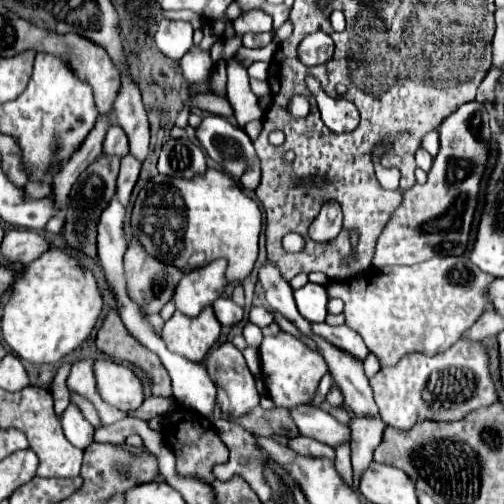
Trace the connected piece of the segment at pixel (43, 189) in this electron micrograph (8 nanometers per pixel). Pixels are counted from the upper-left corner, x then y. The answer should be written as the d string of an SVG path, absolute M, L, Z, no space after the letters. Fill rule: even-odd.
M28 182L28 184L24 186L24 190L26 190L26 194L32 196L32 198L44 198L46 194L52 192L52 184L48 184L48 182Z

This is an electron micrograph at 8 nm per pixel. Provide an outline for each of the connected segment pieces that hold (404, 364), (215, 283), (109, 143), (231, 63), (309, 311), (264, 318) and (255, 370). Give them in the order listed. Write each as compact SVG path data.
M462 336L446 352L434 356L420 352L406 354L396 366L380 368L380 372L370 378L370 386L382 420L388 426L408 430L422 418L450 422L496 402L498 394L488 366L490 356L482 342L472 342Z
M214 260L204 268L186 272L172 296L176 310L190 318L198 316L224 292L226 286L224 272L226 272L226 260Z
M112 126L106 134L104 140L104 152L106 154L116 154L116 156L126 156L128 154L128 138L124 136L124 130L120 126Z
M230 58L227 61L227 98L234 110L234 116L238 126L244 128L250 120L260 120L264 111L258 104L257 96L250 88L248 72L238 62L238 58Z
M308 282L304 288L294 290L294 300L300 310L300 314L308 322L324 322L326 318L326 304L328 304L328 294L326 288L320 284Z
M252 306L252 310L250 310L250 322L254 322L254 324L260 326L260 328L264 328L264 326L268 326L272 320L274 320L274 318L272 318L272 314L270 314L268 308L264 308L264 306Z
M247 347L243 351L243 356L246 360L246 364L251 371L252 374L260 374L261 373L261 365L260 365L260 358L259 358L258 349Z

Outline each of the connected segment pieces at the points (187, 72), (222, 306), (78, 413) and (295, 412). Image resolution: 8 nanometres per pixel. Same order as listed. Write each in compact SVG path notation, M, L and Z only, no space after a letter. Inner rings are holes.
M192 46L192 50L188 50L188 54L182 56L180 66L182 66L182 74L188 82L204 82L204 78L210 76L214 62L210 58L210 52L200 50L198 46Z
M218 298L212 304L212 308L214 308L214 314L216 314L216 318L218 318L218 322L222 326L234 326L234 324L238 324L242 320L242 314L244 314L242 308L236 306L230 298Z
M68 404L68 408L62 412L62 428L64 436L80 450L90 446L94 442L94 426L84 418L82 410L76 404Z
M296 406L292 408L292 418L300 434L316 438L332 448L350 442L350 424L338 422L334 416L316 406Z

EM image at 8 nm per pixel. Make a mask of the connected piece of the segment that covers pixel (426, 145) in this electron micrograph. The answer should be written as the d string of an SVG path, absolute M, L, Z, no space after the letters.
M434 130L432 134L426 134L428 138L424 138L422 140L422 148L424 150L428 150L432 156L436 156L438 154L438 148L440 148L440 142L438 142L438 132Z

